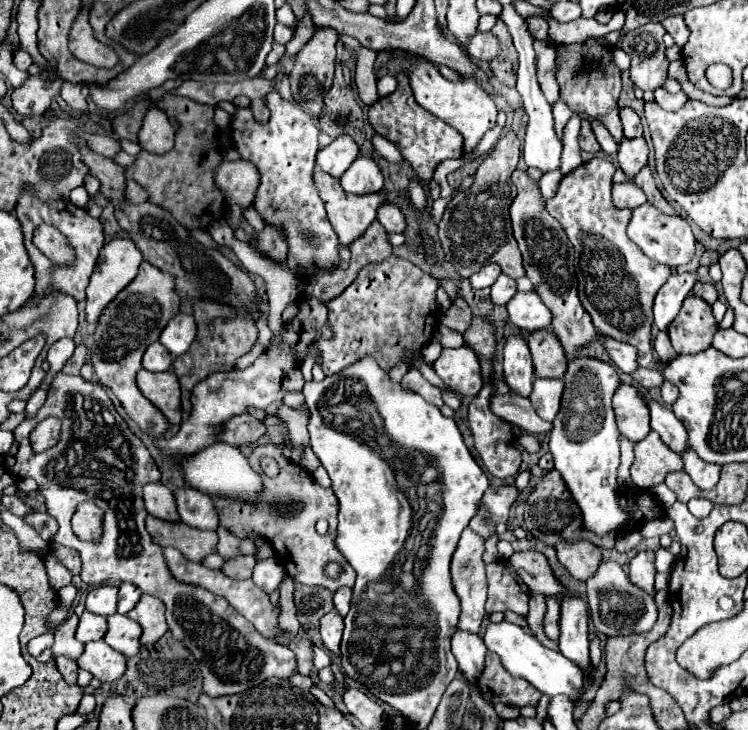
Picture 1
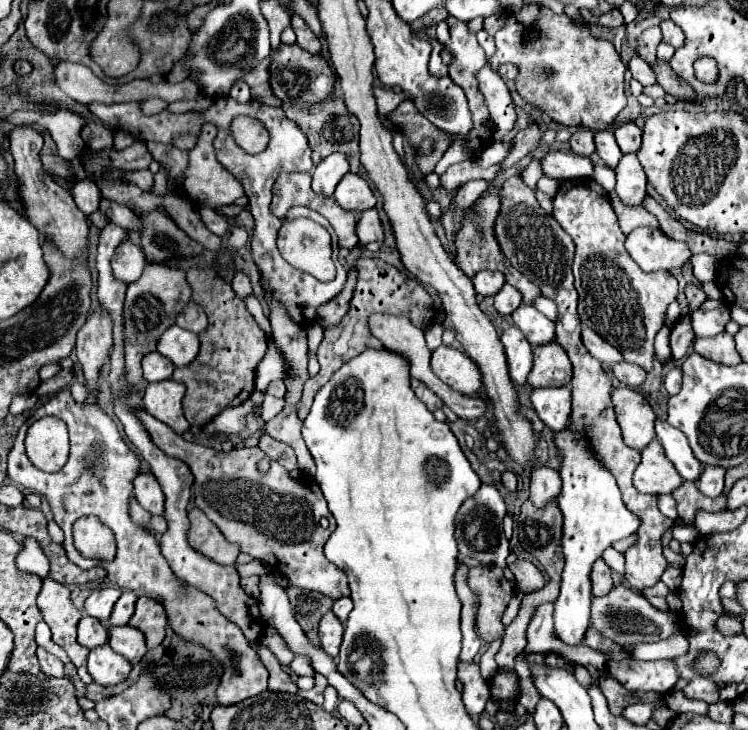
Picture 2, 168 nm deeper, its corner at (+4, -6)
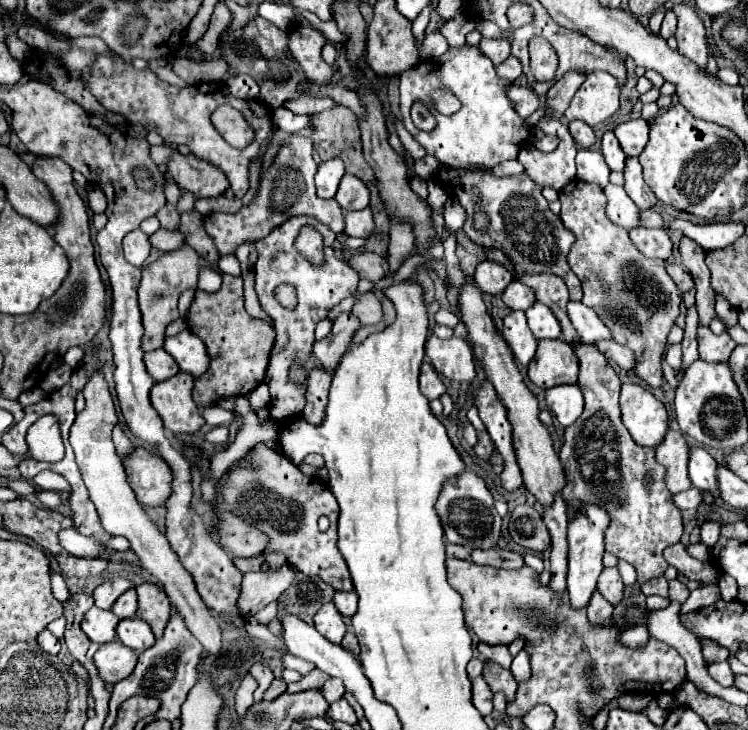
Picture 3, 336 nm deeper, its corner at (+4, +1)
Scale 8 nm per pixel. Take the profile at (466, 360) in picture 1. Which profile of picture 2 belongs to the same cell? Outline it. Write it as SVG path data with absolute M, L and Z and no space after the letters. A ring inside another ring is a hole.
M442 345L432 351L432 371L458 393L476 395L482 389L478 367L454 347Z

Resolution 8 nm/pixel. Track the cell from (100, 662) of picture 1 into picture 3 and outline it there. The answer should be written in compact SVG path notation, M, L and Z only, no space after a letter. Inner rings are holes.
M118 640L102 644L94 654L94 666L98 670L98 676L110 684L124 680L134 670L136 660L138 654L132 648L120 644Z

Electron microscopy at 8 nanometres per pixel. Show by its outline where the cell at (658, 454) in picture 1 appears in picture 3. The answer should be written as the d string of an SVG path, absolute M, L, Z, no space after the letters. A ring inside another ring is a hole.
M668 430L662 444L656 446L656 462L666 468L666 484L672 494L692 486L688 478L688 444L682 432Z

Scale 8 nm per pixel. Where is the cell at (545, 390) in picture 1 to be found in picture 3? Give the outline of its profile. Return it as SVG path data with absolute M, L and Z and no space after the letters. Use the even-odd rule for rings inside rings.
M562 384L546 390L546 406L562 426L570 426L578 420L584 408L582 392L576 384Z

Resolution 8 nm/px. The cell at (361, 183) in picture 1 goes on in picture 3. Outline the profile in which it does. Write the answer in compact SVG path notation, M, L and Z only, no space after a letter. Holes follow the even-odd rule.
M346 174L338 186L338 192L334 196L334 200L348 212L348 210L362 210L368 206L370 202L370 192L366 188L366 184L352 176L352 174Z

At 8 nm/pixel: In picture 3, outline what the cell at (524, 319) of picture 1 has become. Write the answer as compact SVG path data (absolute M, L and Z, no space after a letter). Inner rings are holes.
M540 302L532 304L532 308L526 310L526 318L528 318L528 326L530 326L532 334L538 340L560 336L560 324L548 306L544 306Z

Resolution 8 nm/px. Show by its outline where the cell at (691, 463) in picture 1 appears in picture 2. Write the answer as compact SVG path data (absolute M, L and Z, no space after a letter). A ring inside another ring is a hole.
M704 467L704 475L700 475L698 481L698 489L706 495L706 497L720 497L724 491L724 467Z

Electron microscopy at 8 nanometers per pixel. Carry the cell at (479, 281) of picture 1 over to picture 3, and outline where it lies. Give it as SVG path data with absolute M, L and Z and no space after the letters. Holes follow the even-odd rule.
M480 262L476 266L476 272L474 272L474 280L476 280L476 286L486 292L486 294L502 294L504 288L512 282L512 274L502 266L502 264L496 264L496 262Z

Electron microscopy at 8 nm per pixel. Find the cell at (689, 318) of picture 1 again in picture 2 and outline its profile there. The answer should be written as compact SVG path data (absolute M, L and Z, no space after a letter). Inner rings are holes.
M684 315L678 319L678 323L672 329L670 335L670 347L672 347L672 359L680 361L686 357L688 347L694 343L694 331L690 325L690 315Z

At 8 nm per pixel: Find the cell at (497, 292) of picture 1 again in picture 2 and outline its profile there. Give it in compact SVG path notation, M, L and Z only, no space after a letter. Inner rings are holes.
M506 283L506 287L494 297L494 307L500 315L512 315L522 305L522 295L518 289Z

